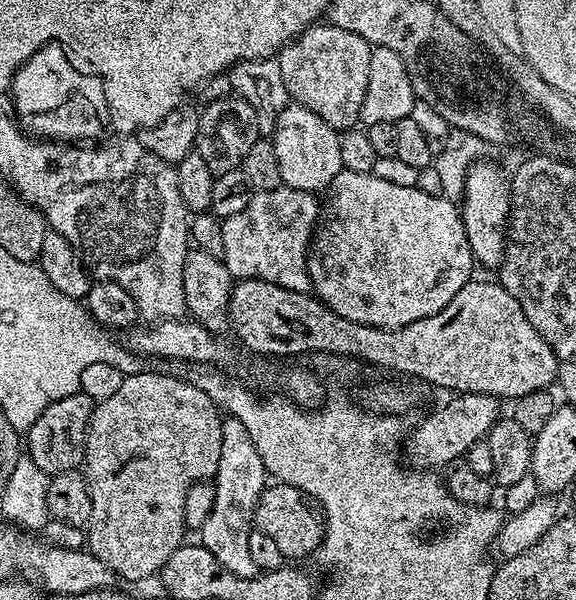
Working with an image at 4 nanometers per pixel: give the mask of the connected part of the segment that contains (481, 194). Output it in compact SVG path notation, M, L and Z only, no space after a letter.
M478 163L470 166L466 175L466 189L460 211L461 218L465 221L467 243L473 252L474 262L478 266L486 265L487 268L496 270L505 254L510 178L499 166L487 164Z

